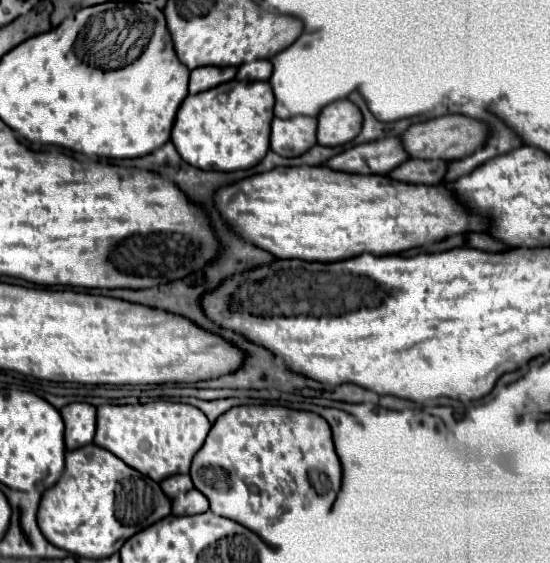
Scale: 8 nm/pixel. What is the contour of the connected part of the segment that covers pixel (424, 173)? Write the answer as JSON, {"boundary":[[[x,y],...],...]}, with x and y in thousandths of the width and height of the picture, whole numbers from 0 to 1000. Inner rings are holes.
{"boundary":[[[745,282],[738,290],[731,290],[727,297],[720,297],[709,314],[724,318],[724,321],[738,321],[738,325],[771,325],[771,329],[793,329],[807,318],[815,300],[815,286],[793,282],[793,286],[778,286],[778,282]]]}

